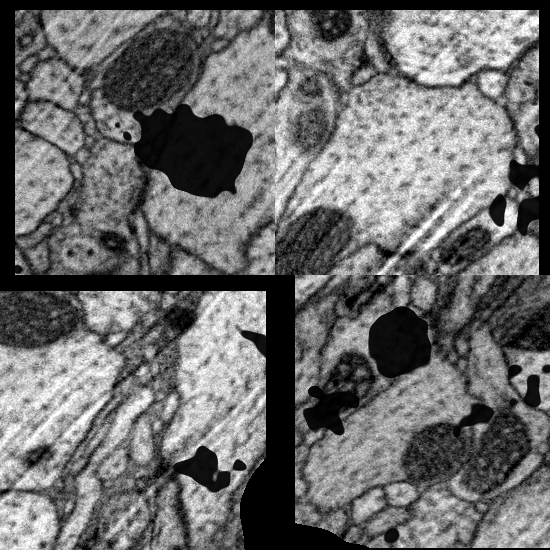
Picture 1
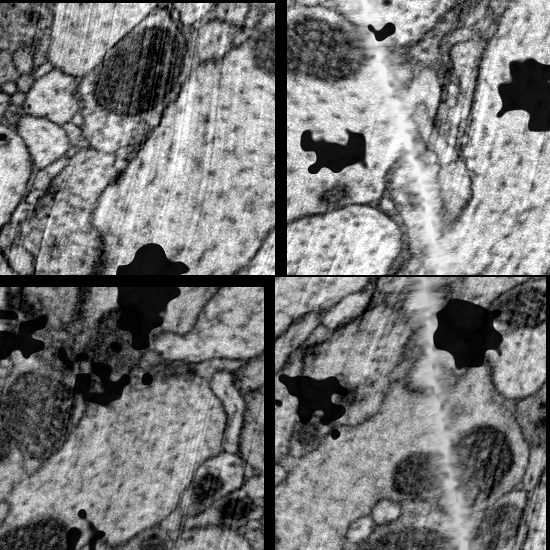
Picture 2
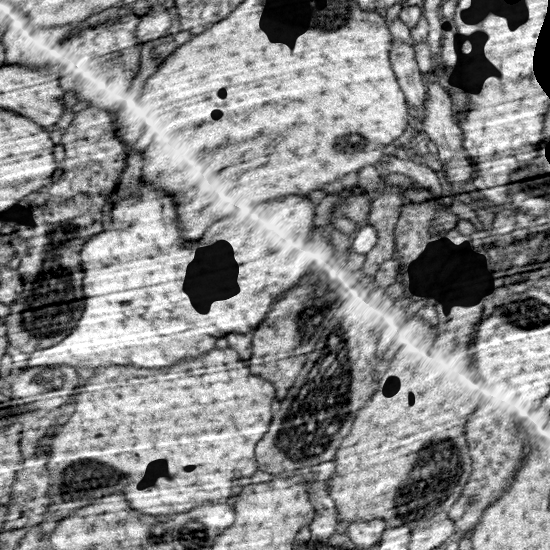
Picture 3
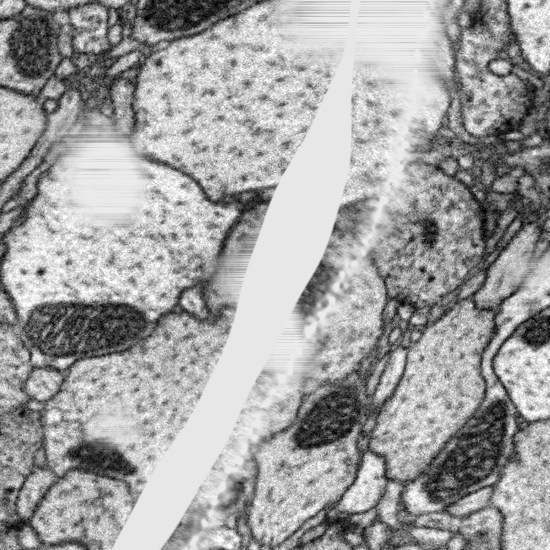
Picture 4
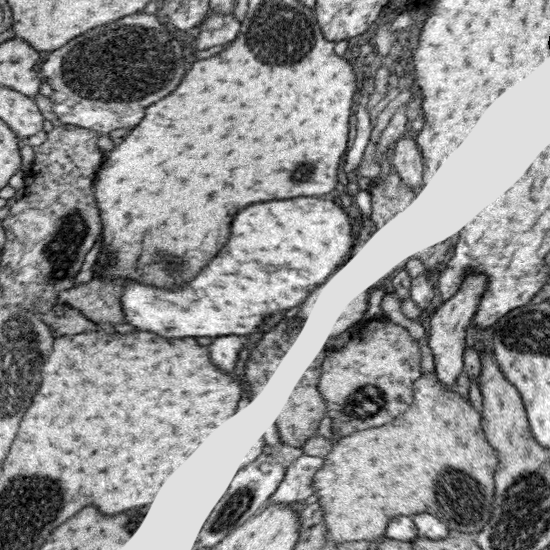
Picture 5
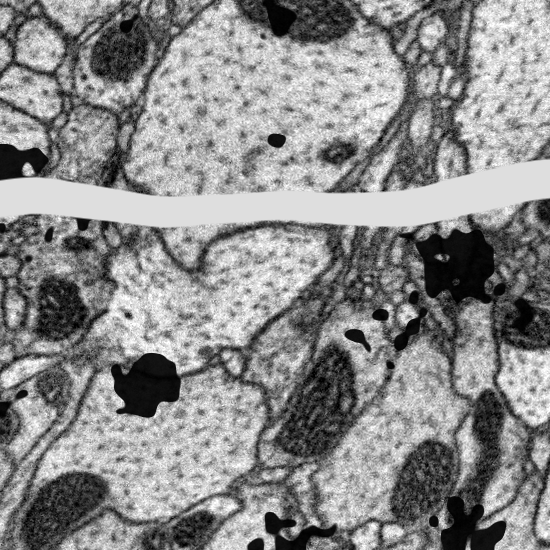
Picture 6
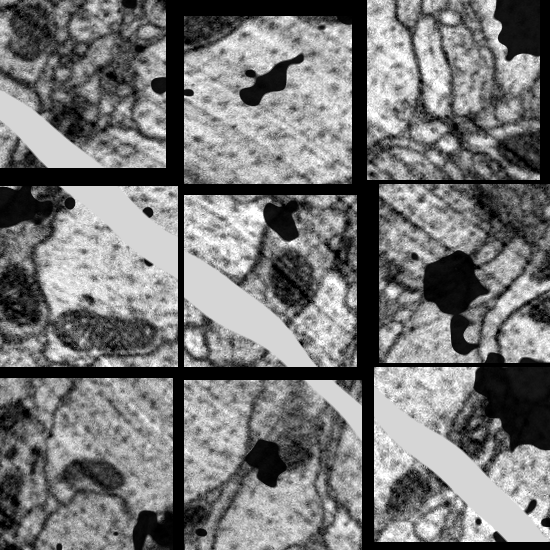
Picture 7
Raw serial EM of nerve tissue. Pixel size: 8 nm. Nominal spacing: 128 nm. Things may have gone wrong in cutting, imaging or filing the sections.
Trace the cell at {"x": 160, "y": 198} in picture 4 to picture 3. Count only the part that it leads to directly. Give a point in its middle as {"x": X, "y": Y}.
{"x": 148, "y": 297}

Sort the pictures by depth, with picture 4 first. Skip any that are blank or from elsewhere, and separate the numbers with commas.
4, 7, 3, 6, 1, 5, 2

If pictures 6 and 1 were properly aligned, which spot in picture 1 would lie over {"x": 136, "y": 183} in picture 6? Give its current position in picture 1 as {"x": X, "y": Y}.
{"x": 161, "y": 211}

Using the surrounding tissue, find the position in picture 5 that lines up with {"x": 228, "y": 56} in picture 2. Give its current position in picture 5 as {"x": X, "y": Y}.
{"x": 229, "y": 58}

